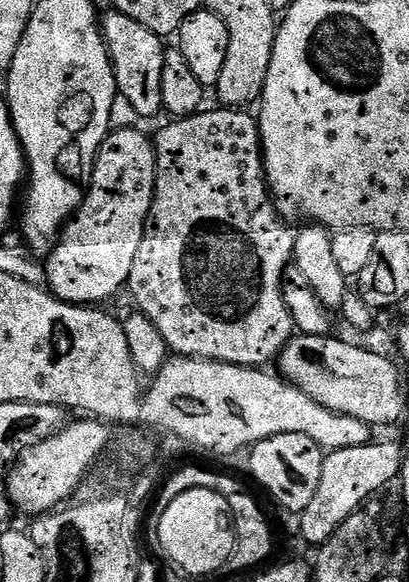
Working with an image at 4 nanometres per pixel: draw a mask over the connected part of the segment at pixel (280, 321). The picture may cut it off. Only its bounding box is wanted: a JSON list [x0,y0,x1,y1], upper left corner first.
[127,109,297,368]

